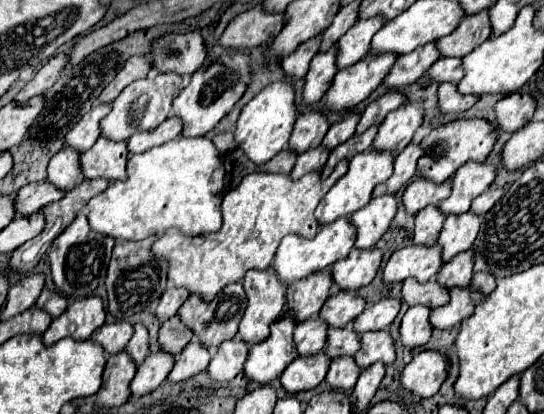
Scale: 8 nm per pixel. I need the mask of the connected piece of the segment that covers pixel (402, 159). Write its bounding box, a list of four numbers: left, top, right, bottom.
[373,144,423,196]

